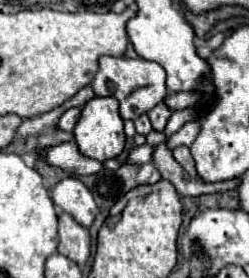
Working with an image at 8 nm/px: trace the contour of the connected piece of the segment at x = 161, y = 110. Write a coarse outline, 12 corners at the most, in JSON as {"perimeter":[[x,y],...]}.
{"perimeter":[[161,101],[149,115],[153,129],[163,131],[173,109]]}

